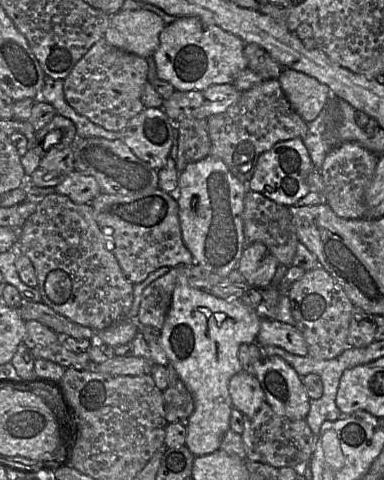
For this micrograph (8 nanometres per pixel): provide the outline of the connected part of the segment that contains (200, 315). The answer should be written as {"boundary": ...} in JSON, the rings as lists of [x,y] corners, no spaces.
{"boundary":[[[188,285],[176,286],[171,307],[160,329],[157,348],[165,355],[168,363],[193,395],[195,407],[186,422],[186,446],[194,456],[211,454],[219,450],[223,436],[230,430],[233,403],[229,393],[229,381],[235,374],[243,371],[238,358],[239,348],[242,344],[256,343],[260,325],[260,312],[237,298],[222,299],[208,291]]]}

